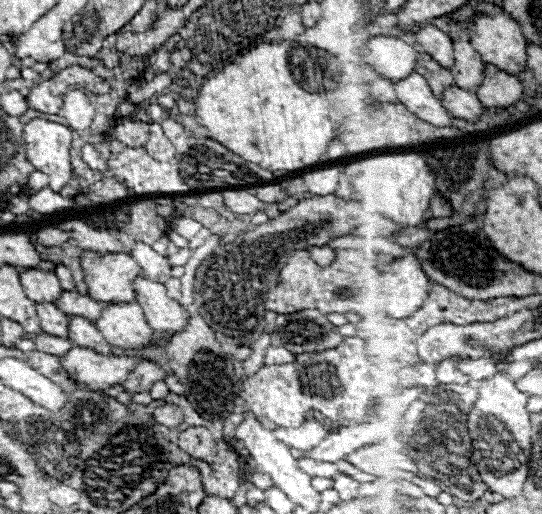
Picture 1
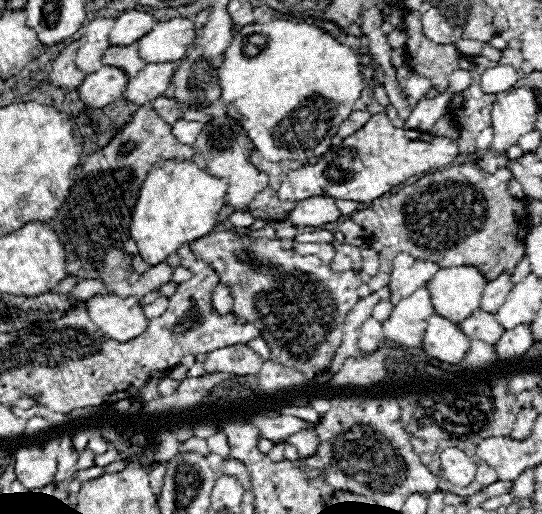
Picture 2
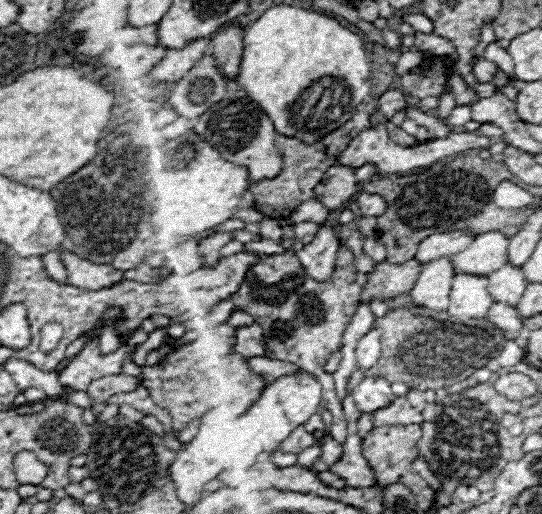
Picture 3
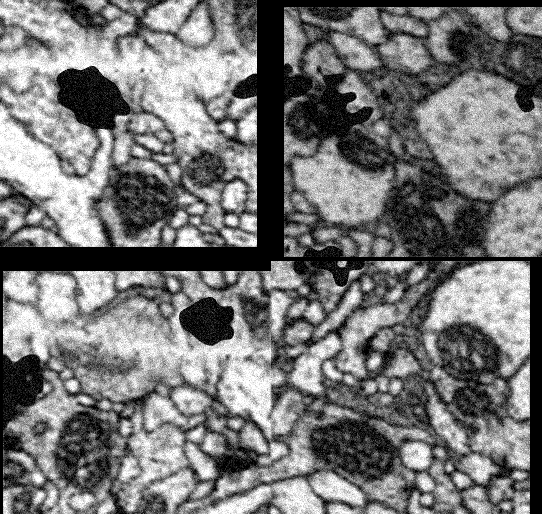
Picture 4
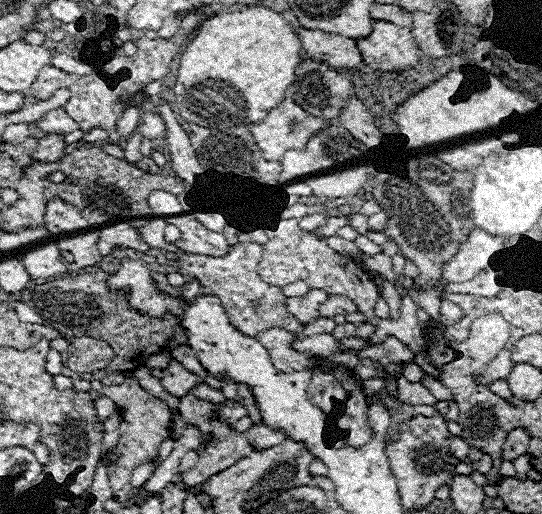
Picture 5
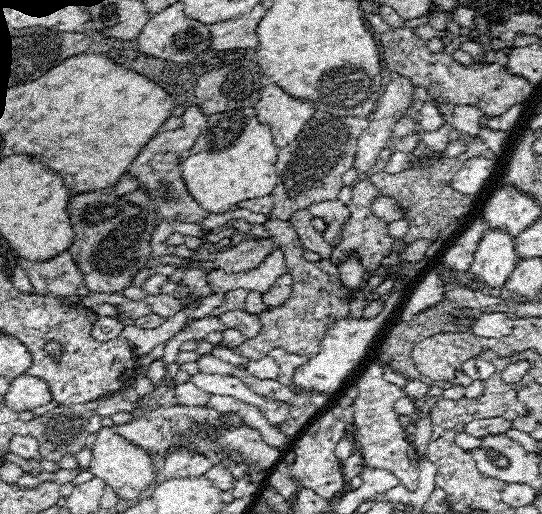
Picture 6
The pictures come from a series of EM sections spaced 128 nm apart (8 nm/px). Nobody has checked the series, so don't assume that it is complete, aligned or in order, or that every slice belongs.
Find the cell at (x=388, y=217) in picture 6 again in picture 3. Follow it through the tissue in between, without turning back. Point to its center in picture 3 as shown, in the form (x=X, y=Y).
(x=372, y=204)

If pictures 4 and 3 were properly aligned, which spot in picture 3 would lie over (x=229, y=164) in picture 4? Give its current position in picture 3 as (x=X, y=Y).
(x=31, y=425)

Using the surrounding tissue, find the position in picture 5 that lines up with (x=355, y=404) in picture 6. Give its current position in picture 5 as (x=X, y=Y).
(x=168, y=400)

